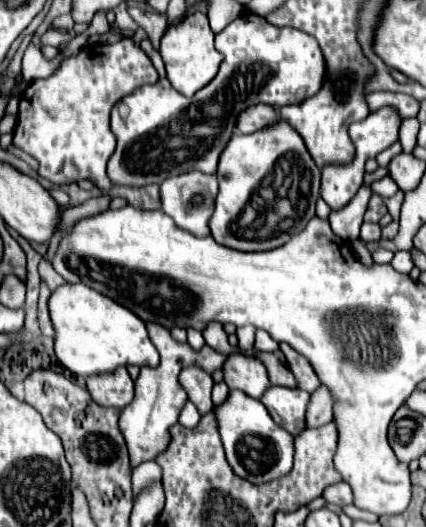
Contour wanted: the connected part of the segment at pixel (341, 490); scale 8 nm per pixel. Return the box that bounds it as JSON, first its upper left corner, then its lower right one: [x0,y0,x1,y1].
[323,482,351,506]

